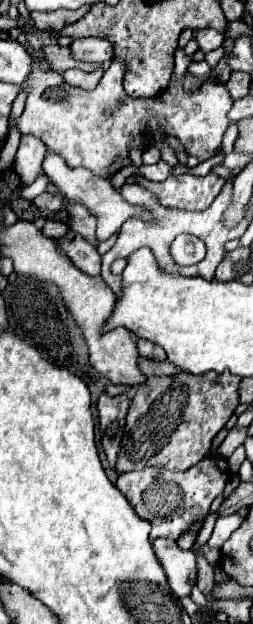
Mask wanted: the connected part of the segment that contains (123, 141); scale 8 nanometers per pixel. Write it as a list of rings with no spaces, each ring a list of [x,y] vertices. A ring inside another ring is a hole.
[[[113,59],[111,67],[103,73],[97,87],[87,91],[81,87],[67,85],[63,81],[63,75],[59,75],[55,71],[41,71],[35,65],[33,73],[29,75],[29,81],[23,85],[23,89],[29,95],[27,95],[25,111],[17,119],[19,131],[23,135],[33,133],[45,145],[49,145],[51,149],[57,149],[61,153],[61,157],[65,157],[65,163],[69,167],[85,167],[85,169],[93,171],[97,177],[105,177],[105,179],[111,175],[111,167],[117,161],[121,161],[123,165],[131,165],[129,151],[131,149],[147,149],[153,143],[155,131],[159,131],[163,137],[169,137],[169,135],[177,137],[189,153],[195,153],[199,157],[199,161],[209,159],[211,155],[215,155],[221,149],[221,137],[229,125],[227,111],[233,105],[233,99],[229,97],[229,91],[225,89],[223,83],[217,83],[213,79],[201,79],[201,77],[195,77],[189,71],[185,71],[181,77],[173,75],[169,87],[163,89],[161,93],[157,93],[155,97],[129,97],[123,89],[125,73],[127,73],[127,63],[121,59]],[[159,117],[163,117],[165,123],[161,123]]]

